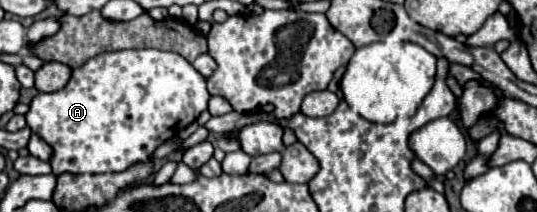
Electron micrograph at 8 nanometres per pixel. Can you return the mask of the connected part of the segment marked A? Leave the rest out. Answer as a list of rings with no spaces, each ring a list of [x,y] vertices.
[[[128,49],[128,51],[112,51],[112,53],[98,55],[98,57],[90,59],[88,63],[84,63],[82,67],[74,69],[68,85],[62,91],[56,91],[56,93],[38,93],[32,99],[32,103],[30,103],[30,111],[26,113],[26,121],[28,121],[28,127],[36,135],[40,135],[54,149],[54,155],[50,159],[50,165],[52,165],[52,173],[54,175],[60,175],[60,173],[66,173],[66,171],[68,173],[112,173],[112,171],[124,171],[126,167],[130,167],[136,161],[150,159],[152,151],[158,145],[166,143],[170,139],[170,135],[176,135],[184,127],[188,127],[190,123],[194,123],[198,119],[198,115],[208,109],[208,101],[210,101],[210,93],[206,89],[206,77],[202,73],[198,73],[192,67],[192,63],[188,63],[182,55],[178,55],[178,53],[166,53],[166,51],[158,51],[158,49]]]

